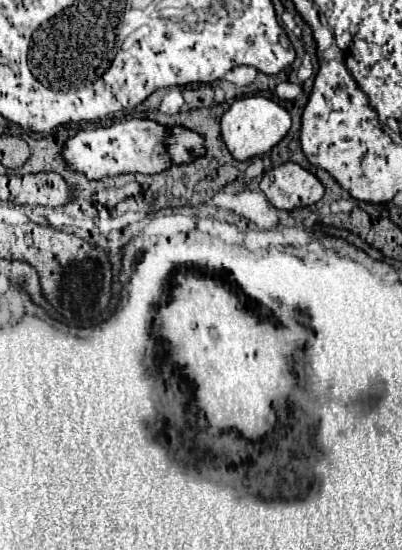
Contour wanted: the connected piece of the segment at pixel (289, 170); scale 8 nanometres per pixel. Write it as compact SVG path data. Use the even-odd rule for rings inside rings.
M291 161L265 171L259 187L273 207L285 211L309 207L323 197L323 185L319 179Z

